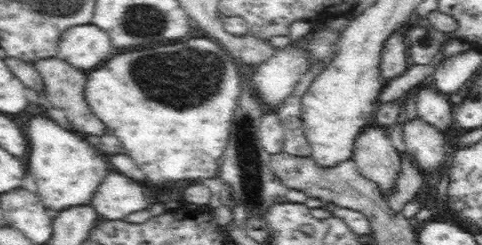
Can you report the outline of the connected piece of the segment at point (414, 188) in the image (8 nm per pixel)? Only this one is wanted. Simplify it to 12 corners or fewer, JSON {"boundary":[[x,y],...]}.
{"boundary":[[399,110],[397,127],[388,137],[401,158],[396,185],[387,194],[399,213],[423,185],[425,173],[408,155],[402,140]]}

